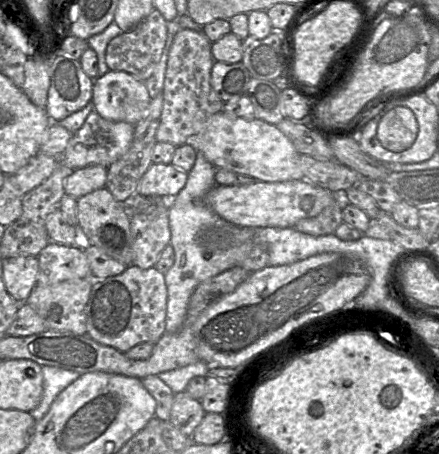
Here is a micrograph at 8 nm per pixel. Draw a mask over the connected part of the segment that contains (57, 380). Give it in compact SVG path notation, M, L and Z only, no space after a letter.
M42 366L42 373L42 399L40 404L34 410L29 412L35 421L41 420L49 411L56 397L80 376L78 372L51 366Z

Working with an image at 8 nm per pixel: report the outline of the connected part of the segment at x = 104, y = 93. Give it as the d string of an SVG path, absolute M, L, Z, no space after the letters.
M112 70L93 80L92 102L101 117L133 126L146 117L151 97L144 81Z

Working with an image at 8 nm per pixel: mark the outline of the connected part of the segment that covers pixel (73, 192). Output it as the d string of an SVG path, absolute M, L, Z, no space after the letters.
M89 165L75 169L64 180L64 192L67 195L80 198L83 195L106 186L108 168L103 165Z

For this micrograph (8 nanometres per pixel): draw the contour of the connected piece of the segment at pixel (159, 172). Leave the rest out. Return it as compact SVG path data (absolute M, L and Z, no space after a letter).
M152 163L138 183L136 193L172 199L185 186L188 172L163 163Z

